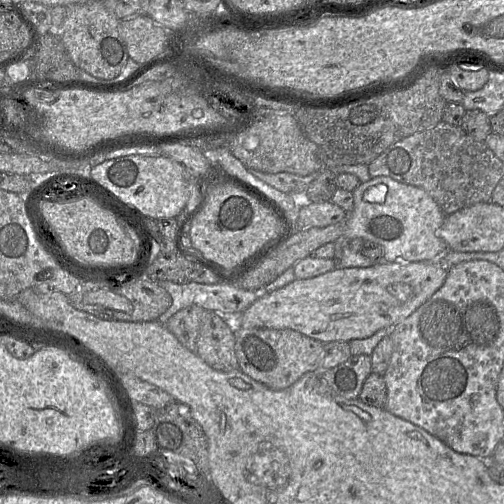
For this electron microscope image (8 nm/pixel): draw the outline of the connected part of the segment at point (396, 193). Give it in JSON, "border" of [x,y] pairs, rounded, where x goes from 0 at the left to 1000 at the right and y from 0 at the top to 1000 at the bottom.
{"border":[[[752,349],[716,363],[698,381],[702,413],[683,438],[679,488],[700,472],[746,480],[762,492],[762,518],[788,522],[851,518],[887,496],[887,484],[867,468],[885,427],[843,377]]]}

